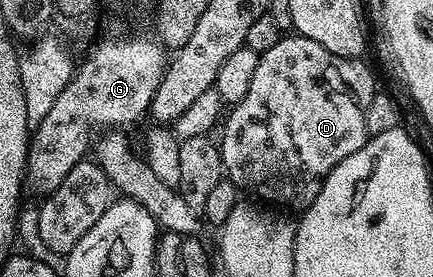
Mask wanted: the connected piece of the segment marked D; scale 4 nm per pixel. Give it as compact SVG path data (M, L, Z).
M287 34L280 35L277 46L273 46L271 49L259 53L257 70L253 74L253 83L250 84L245 98L241 98L241 102L237 102L230 111L226 113L225 119L221 124L221 129L223 128L223 140L220 139L218 145L219 153L223 159L223 171L226 179L232 180L244 193L252 192L253 195L260 196L260 198L255 197L260 201L272 200L273 203L284 204L287 208L305 210L317 198L317 194L323 185L323 179L325 179L338 164L345 162L345 158L349 158L349 154L361 150L361 146L367 144L369 137L367 127L365 126L364 105L361 101L364 98L374 96L377 88L376 85L371 85L375 80L375 76L371 73L369 65L362 64L364 62L362 59L329 54L329 50L325 50L325 46L317 46L317 42L313 42L313 38L305 38L298 34L290 35L291 36L287 36Z

